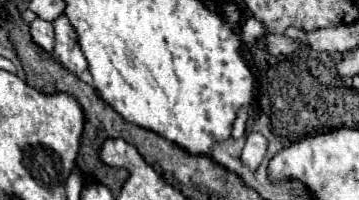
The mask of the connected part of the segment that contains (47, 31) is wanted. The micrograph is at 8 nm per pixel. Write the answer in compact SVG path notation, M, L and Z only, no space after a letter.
M35 18L31 22L31 36L33 36L33 42L39 44L43 50L47 50L49 54L53 52L53 26L51 26L51 22Z

